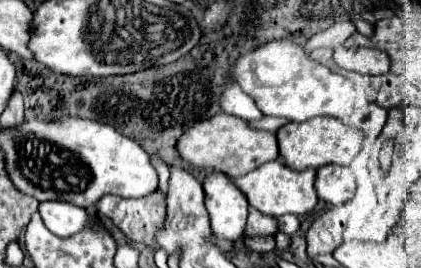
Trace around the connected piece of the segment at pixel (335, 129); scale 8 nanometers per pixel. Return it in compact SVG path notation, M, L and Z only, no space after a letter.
M313 117L303 123L287 123L277 131L277 141L283 163L295 171L303 171L307 167L317 169L329 163L349 165L363 147L361 133L335 117Z

